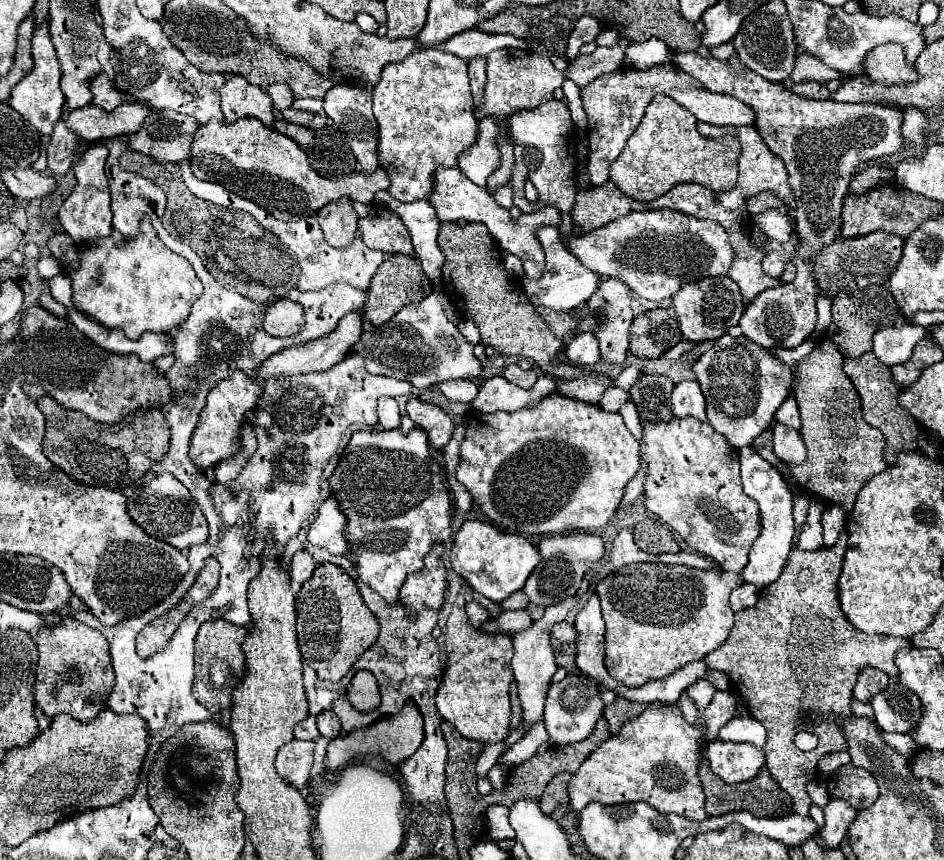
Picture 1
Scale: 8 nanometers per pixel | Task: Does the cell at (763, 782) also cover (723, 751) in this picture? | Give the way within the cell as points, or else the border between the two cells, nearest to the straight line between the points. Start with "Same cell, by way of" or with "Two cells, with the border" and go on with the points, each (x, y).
Two cells, with the border (703, 756), (709, 761), (713, 774), (727, 784), (748, 782), (755, 778), (762, 770), (762, 767), (766, 765)

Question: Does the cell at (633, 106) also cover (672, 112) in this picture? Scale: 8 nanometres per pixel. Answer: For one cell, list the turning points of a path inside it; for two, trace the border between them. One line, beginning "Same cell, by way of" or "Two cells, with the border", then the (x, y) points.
Two cells, with the border (625, 145), (629, 136), (635, 132), (639, 122), (643, 119), (647, 106), (658, 95), (670, 96), (675, 102), (689, 110), (698, 121)

